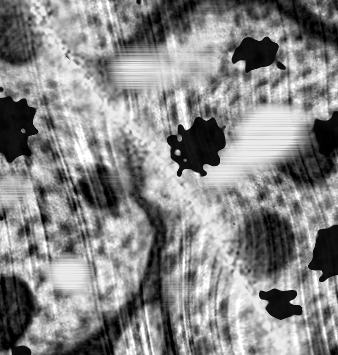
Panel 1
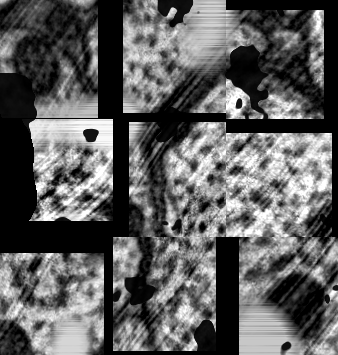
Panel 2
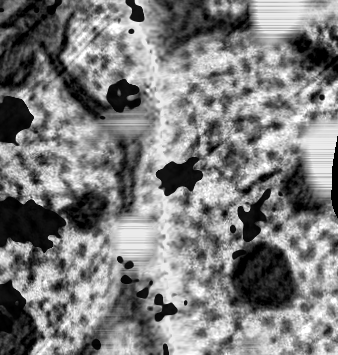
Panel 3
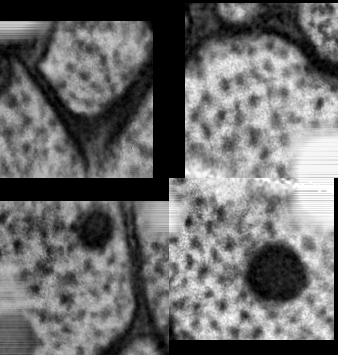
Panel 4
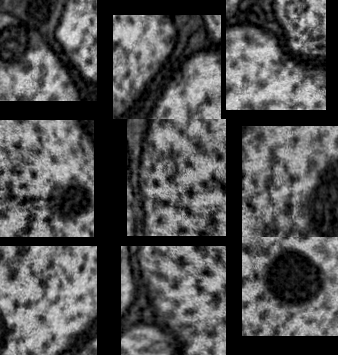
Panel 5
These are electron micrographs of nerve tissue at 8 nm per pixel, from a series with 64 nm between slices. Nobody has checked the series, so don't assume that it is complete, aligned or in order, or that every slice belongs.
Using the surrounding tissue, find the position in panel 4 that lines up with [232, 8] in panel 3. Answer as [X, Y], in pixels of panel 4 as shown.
[238, 9]

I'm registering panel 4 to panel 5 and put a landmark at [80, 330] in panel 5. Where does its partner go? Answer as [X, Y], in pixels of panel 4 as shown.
[109, 346]

